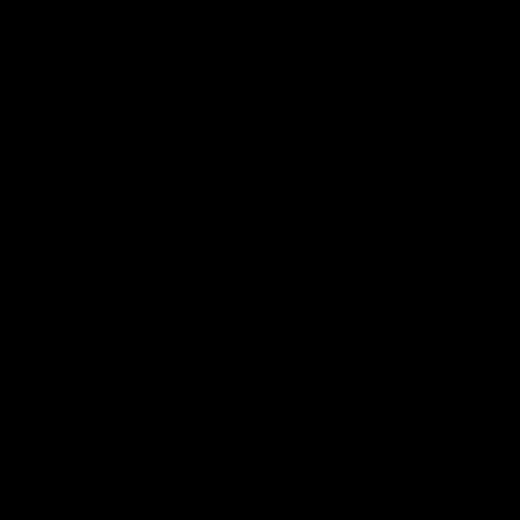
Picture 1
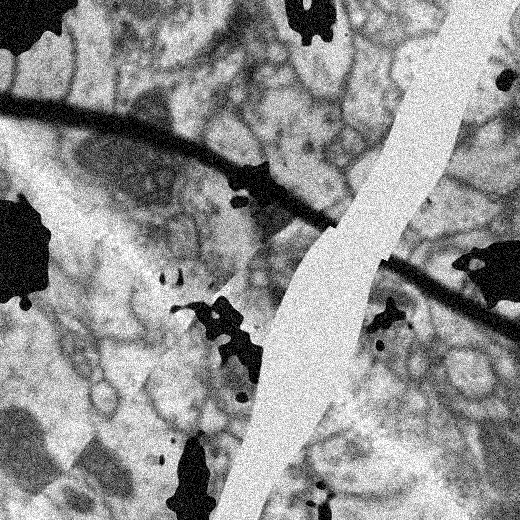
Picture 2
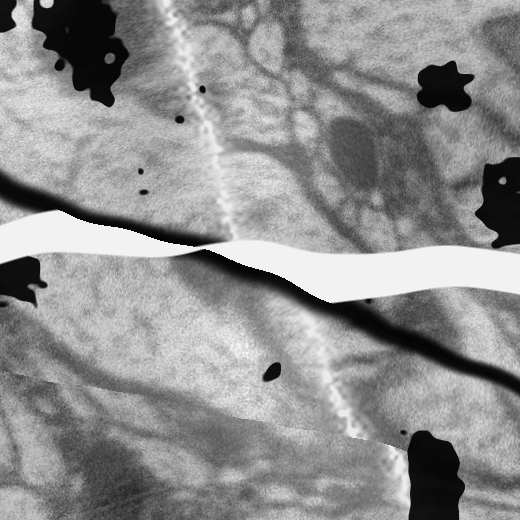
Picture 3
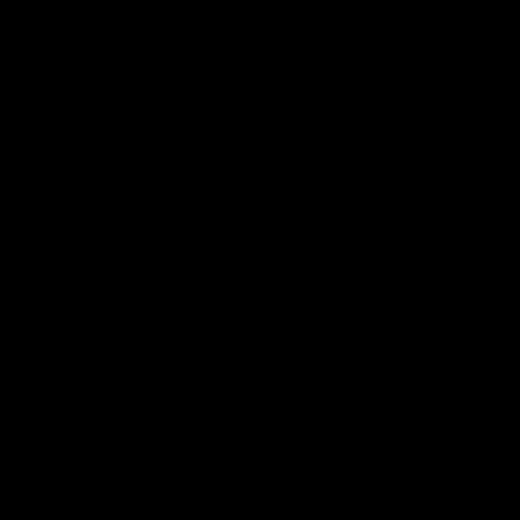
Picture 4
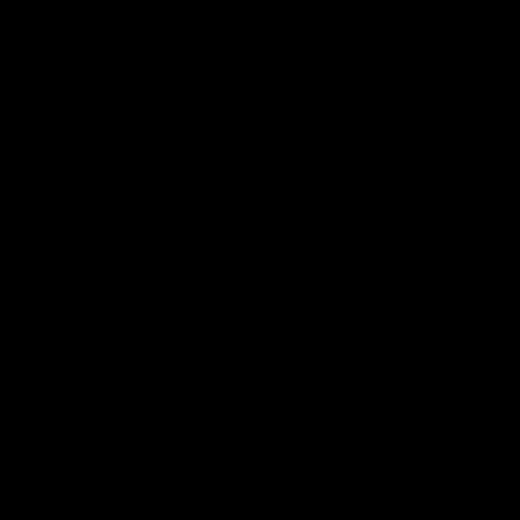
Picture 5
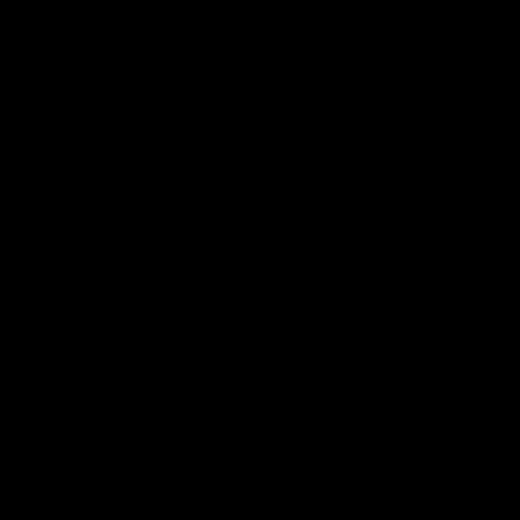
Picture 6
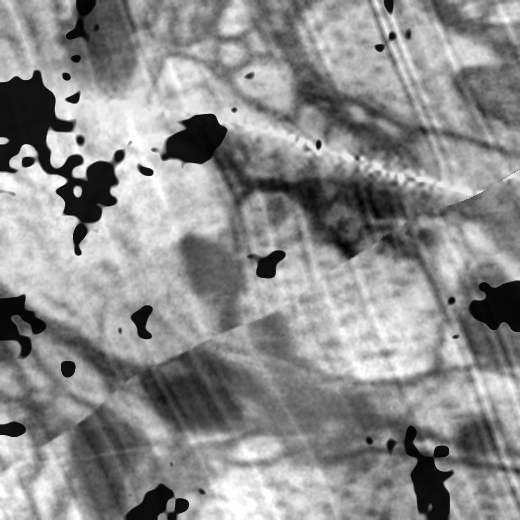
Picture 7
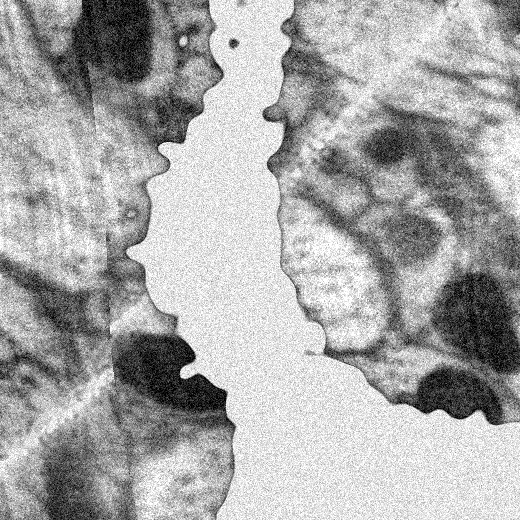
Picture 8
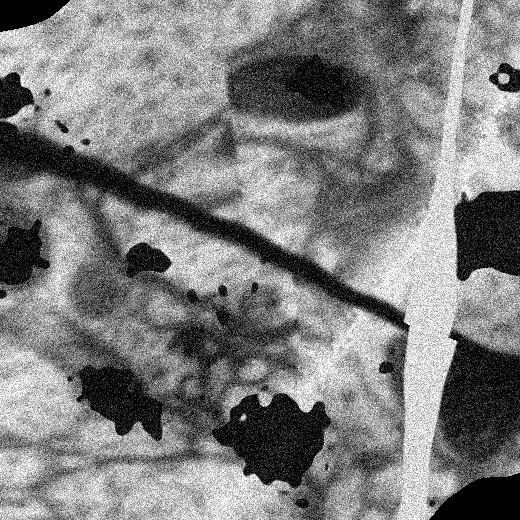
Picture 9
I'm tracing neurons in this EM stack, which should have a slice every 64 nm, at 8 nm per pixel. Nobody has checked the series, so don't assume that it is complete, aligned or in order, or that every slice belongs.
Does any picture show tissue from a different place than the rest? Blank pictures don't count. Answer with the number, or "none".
2

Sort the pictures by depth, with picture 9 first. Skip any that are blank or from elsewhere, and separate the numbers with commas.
9, 8, 7, 3

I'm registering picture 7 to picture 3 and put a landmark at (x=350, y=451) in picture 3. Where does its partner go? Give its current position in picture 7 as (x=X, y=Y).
(x=334, y=408)

